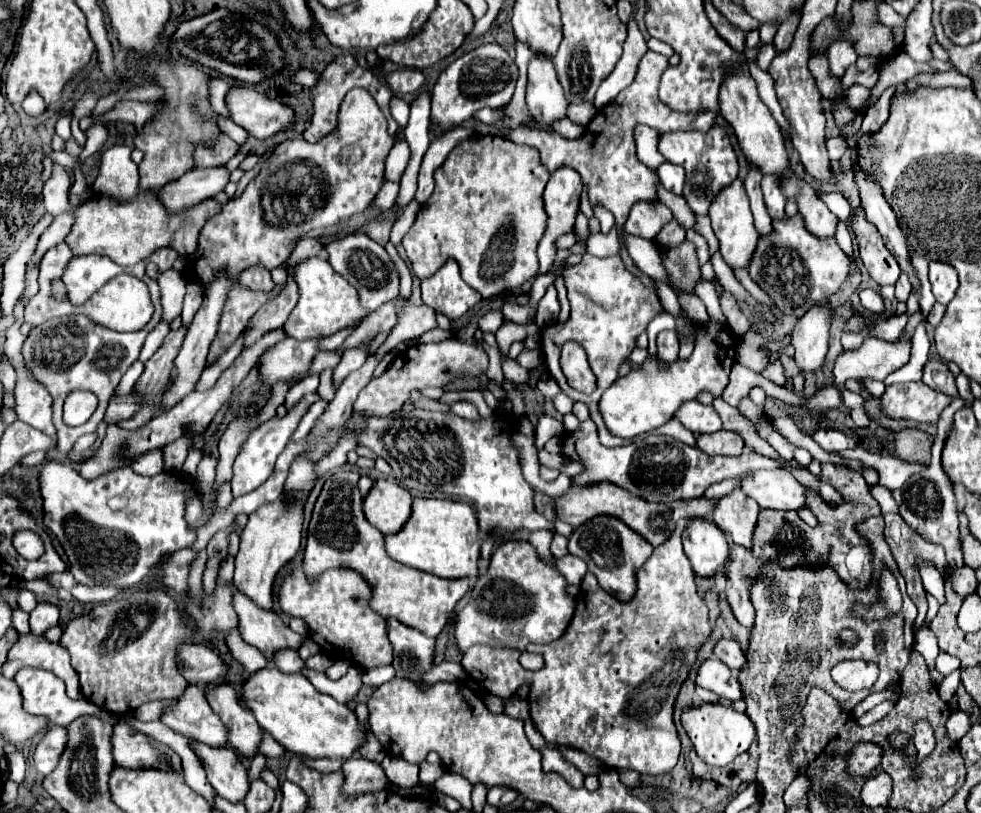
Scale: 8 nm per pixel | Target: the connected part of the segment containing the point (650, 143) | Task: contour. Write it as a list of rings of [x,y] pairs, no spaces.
[[[638,126],[638,130],[634,132],[634,138],[636,138],[640,162],[644,162],[648,168],[656,170],[664,162],[660,150],[658,150],[658,140],[660,140],[658,132],[650,130],[648,126]]]

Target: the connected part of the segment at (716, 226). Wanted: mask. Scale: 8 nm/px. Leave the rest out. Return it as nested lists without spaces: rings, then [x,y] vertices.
[[[740,178],[734,180],[730,186],[726,186],[726,190],[722,190],[722,194],[718,194],[718,198],[714,198],[714,202],[710,206],[710,216],[712,216],[712,230],[714,230],[716,238],[720,240],[720,254],[724,258],[724,262],[730,268],[744,268],[746,270],[754,258],[754,252],[756,252],[758,232],[754,230],[744,182]]]

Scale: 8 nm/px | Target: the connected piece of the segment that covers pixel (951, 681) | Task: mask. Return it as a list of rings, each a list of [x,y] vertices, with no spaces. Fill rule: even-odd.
[[[962,668],[954,670],[950,676],[946,676],[946,678],[942,680],[938,692],[940,692],[940,698],[942,698],[944,702],[956,692],[956,688],[958,688],[958,684],[960,684],[960,674],[962,674]]]

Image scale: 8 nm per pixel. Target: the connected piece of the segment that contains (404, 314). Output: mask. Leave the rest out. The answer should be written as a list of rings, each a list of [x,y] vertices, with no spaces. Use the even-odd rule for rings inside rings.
[[[390,242],[386,244],[386,252],[394,258],[394,266],[400,274],[400,294],[398,298],[394,300],[396,302],[396,316],[398,316],[398,324],[394,326],[390,338],[387,338],[382,343],[378,350],[376,350],[377,356],[382,359],[390,349],[394,348],[400,340],[406,340],[406,338],[412,338],[412,336],[418,336],[430,328],[436,328],[436,314],[432,308],[428,306],[412,306],[408,302],[410,298],[410,288],[412,288],[412,276],[410,276],[410,270],[408,266],[404,264],[404,260],[398,256],[395,246],[392,246]]]

